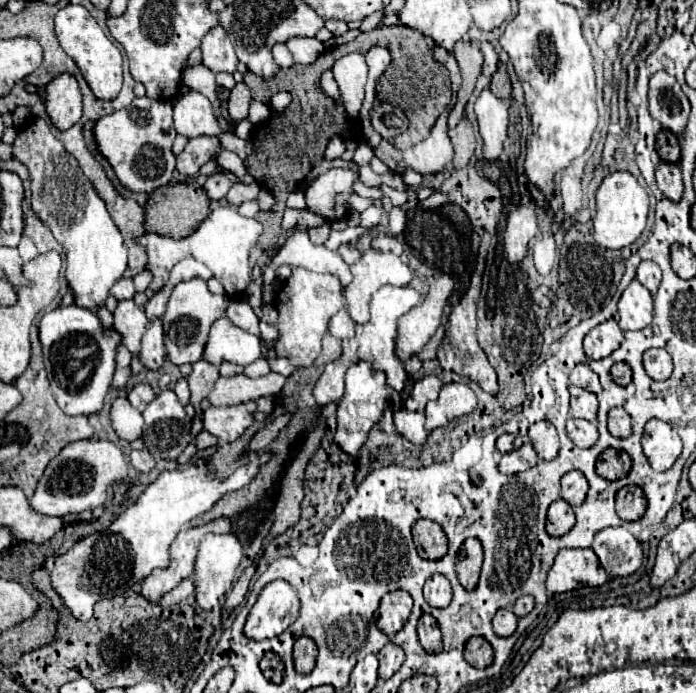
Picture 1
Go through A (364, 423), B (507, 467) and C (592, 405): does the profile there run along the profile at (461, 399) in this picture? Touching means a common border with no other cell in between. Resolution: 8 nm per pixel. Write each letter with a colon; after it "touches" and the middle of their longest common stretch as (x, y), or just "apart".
A: apart
B: apart
C: apart

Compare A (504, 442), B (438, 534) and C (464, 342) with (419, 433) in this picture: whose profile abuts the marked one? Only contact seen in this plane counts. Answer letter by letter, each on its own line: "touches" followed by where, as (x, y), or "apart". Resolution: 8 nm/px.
A: apart
B: apart
C: apart

